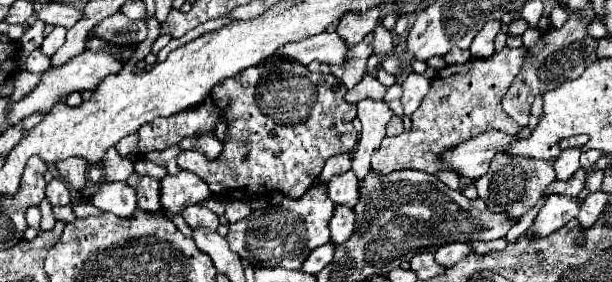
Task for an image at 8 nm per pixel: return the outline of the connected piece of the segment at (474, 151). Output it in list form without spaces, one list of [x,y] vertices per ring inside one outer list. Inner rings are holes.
[[[489,130],[473,140],[461,142],[453,150],[447,150],[441,156],[441,160],[447,166],[451,166],[455,172],[459,172],[459,176],[467,176],[467,178],[477,180],[489,170],[493,156],[497,152],[505,150],[515,140],[517,140],[517,136],[499,132],[499,130]]]

